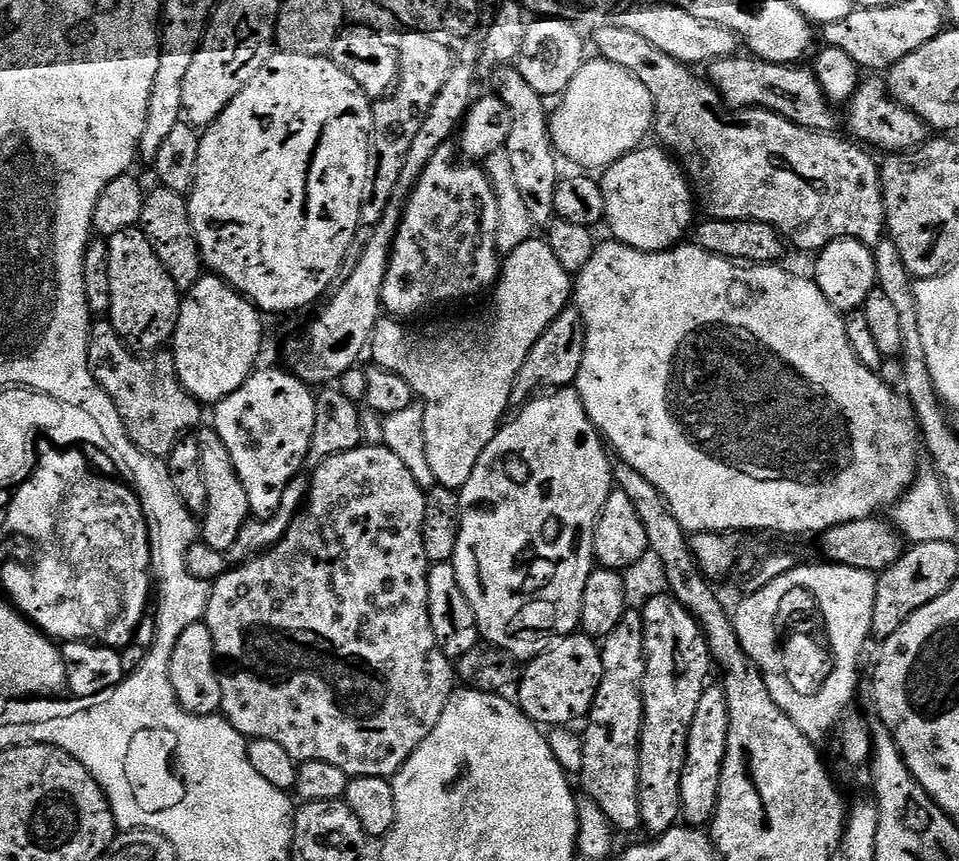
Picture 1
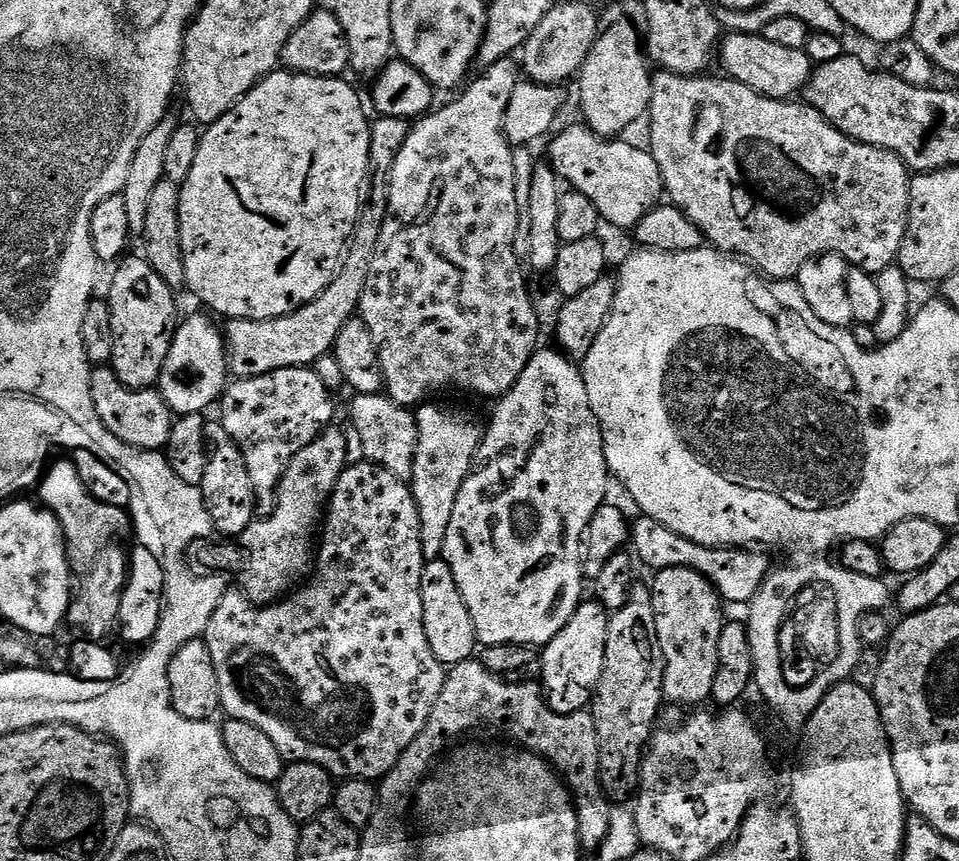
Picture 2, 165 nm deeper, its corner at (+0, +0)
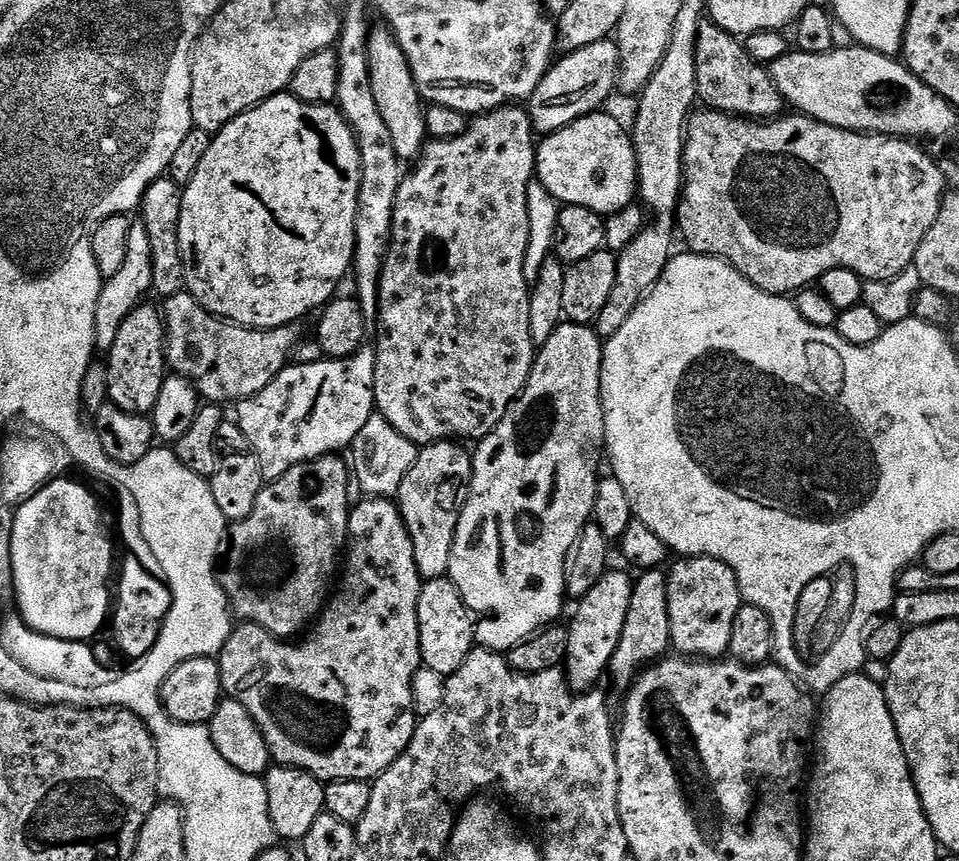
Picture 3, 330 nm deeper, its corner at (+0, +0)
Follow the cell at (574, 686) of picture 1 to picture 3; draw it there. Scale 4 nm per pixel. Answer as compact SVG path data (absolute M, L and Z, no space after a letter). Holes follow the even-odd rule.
M605 571L604 577L586 593L579 597L576 617L568 628L568 655L566 657L566 675L568 685L577 694L583 694L600 680L600 675L609 671L612 655L619 646L622 630L630 609L633 577L624 572Z

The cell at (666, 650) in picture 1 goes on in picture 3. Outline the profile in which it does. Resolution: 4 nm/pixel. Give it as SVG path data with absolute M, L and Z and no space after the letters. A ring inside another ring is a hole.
M689 556L667 569L671 647L688 658L720 658L728 652L734 614L742 603L740 583L722 562L709 556Z

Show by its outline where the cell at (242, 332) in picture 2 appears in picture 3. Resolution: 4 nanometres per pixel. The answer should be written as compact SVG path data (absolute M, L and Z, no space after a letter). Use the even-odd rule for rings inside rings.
M182 290L163 301L164 359L167 367L175 375L183 376L196 387L197 393L205 401L221 406L235 405L237 402L258 394L282 369L289 367L290 357L301 343L299 327L283 328L242 328L220 317L212 315L192 297L191 292Z

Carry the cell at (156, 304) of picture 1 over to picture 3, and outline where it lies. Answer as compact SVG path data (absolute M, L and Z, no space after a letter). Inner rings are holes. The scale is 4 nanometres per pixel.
M137 306L114 332L112 349L106 357L108 368L107 399L135 416L148 416L158 400L166 378L164 359L164 321L161 313L152 308Z

